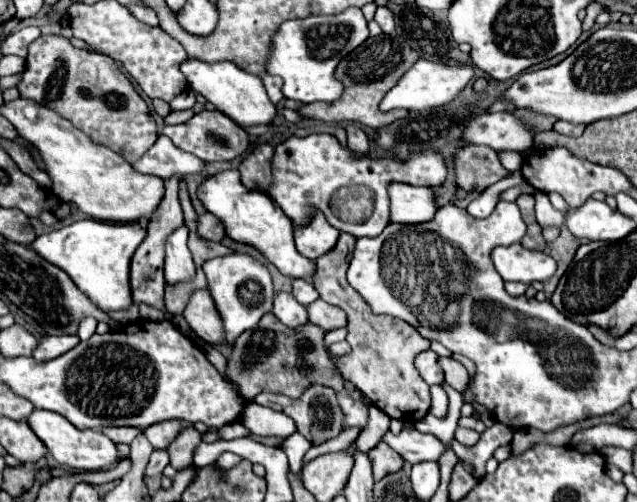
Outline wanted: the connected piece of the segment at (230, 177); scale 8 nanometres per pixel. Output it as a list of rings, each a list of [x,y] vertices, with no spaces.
[[[231,169],[231,171],[217,173],[213,177],[207,177],[199,185],[197,197],[203,203],[203,207],[221,221],[227,237],[231,237],[237,243],[255,247],[283,275],[311,277],[311,273],[315,271],[315,263],[309,261],[307,257],[301,257],[301,253],[297,253],[295,249],[293,231],[291,231],[293,223],[289,221],[289,217],[285,217],[281,207],[267,193],[257,191],[257,189],[247,189],[241,183],[239,171]]]

